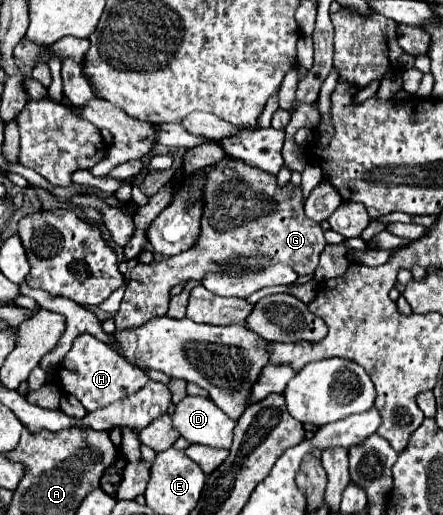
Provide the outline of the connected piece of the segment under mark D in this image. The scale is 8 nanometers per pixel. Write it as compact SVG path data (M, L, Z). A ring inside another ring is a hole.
M187 395L177 403L171 417L173 427L189 441L209 447L229 449L235 421L231 421L211 399Z

